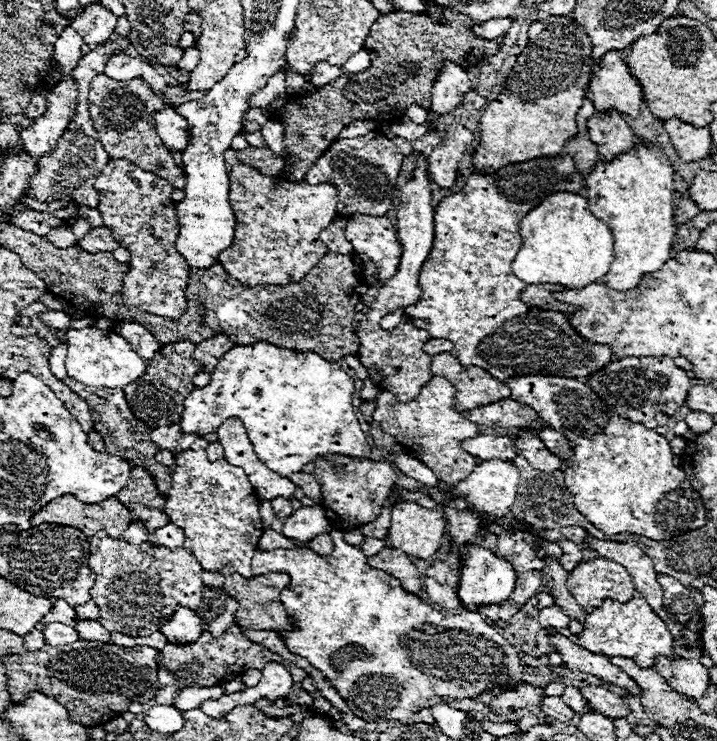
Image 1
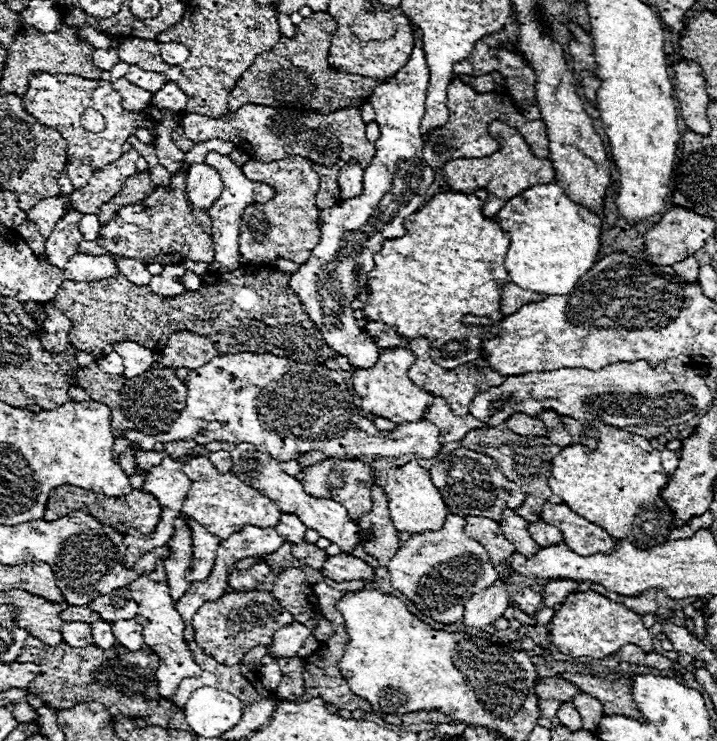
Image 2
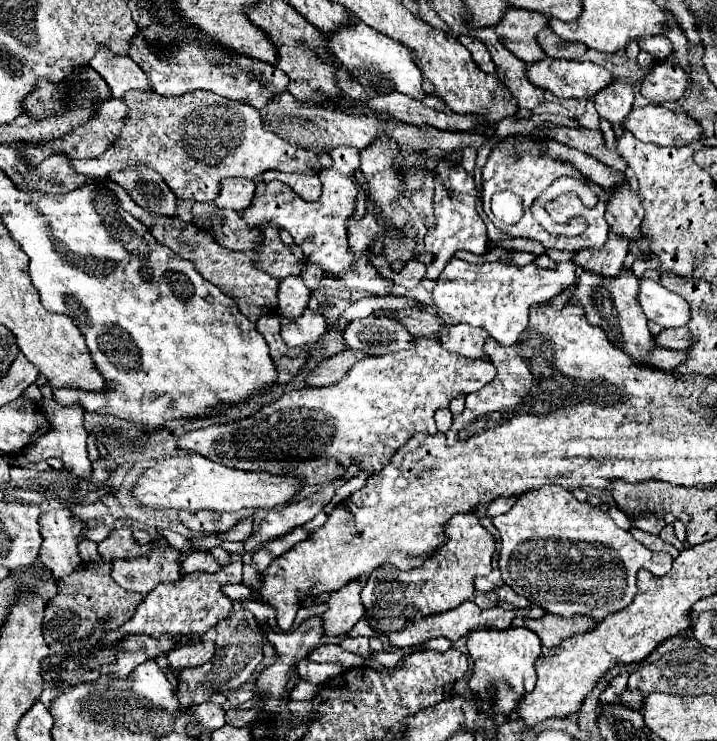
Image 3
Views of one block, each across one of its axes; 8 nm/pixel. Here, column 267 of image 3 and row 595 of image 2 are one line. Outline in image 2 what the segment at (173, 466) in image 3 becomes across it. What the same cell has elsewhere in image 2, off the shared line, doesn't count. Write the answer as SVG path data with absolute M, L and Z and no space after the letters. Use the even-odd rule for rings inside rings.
M496 580L492 586L476 592L464 606L464 624L466 626L488 626L494 620L498 620L504 610L510 604L510 596L506 590L506 584L502 580Z

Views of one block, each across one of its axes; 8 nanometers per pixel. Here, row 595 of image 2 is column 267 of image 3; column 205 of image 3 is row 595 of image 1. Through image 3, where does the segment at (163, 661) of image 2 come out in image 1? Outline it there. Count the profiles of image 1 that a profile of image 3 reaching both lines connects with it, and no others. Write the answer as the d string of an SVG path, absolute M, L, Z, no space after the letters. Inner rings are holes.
M96 532L92 538L88 538L88 542L88 570L96 576L90 596L100 608L100 624L106 630L126 636L152 634L158 632L160 626L174 616L178 606L198 610L202 602L204 582L202 568L190 550L182 546L152 546L148 542L132 546L122 540L110 538L104 532Z

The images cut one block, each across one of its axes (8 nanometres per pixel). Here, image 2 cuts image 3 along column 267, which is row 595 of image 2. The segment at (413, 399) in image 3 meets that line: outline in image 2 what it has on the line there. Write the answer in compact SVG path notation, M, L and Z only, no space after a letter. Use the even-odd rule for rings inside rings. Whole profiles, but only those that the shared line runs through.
M450 514L438 532L414 534L388 562L392 586L408 596L426 616L444 624L462 620L464 602L478 590L484 590L484 586L492 586L492 582L498 580L498 572L492 566L486 548L468 538L464 526L466 520L462 516Z

